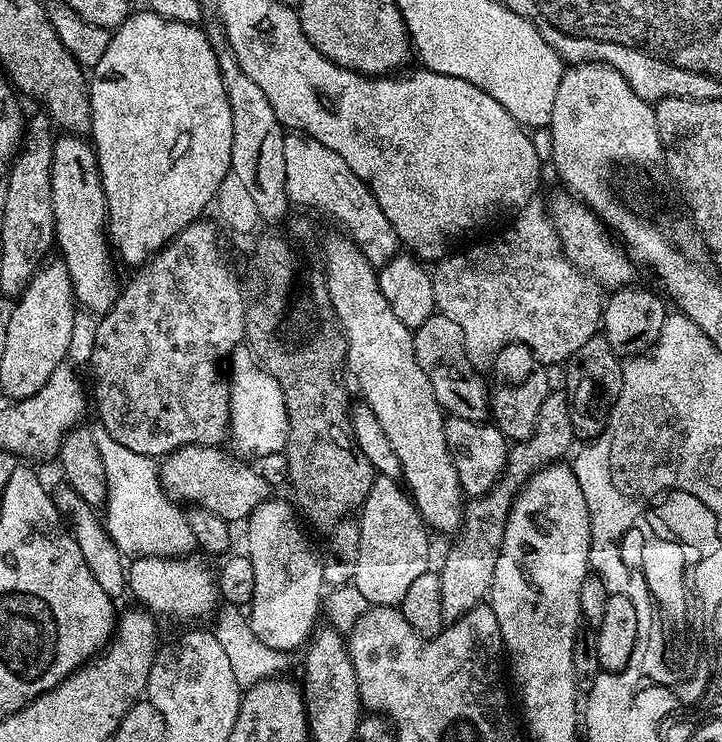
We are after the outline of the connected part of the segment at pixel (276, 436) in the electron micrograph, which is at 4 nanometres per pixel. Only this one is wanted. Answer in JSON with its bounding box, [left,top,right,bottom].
[228,346,288,457]

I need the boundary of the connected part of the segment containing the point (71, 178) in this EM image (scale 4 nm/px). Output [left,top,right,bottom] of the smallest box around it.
[50,134,118,314]

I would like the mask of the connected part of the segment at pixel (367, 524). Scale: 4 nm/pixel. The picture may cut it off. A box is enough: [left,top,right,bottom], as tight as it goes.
[351,475,429,606]

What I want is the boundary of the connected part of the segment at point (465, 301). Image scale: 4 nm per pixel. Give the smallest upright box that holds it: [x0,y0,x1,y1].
[431,198,602,370]

